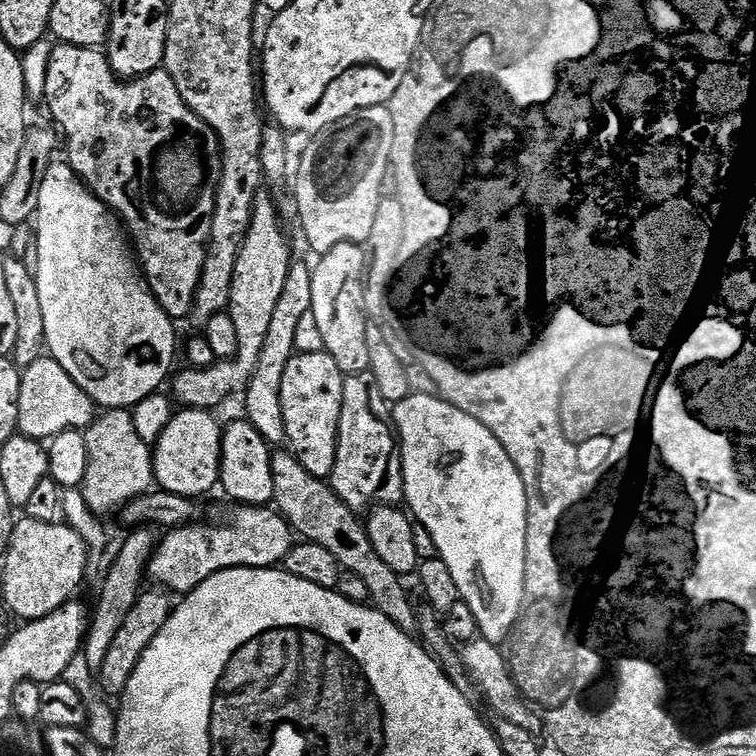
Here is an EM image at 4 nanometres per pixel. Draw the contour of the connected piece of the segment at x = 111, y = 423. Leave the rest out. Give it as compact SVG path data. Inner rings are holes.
M108 412L104 418L96 421L88 430L83 433L85 438L85 448L88 456L83 479L81 481L80 491L91 511L95 514L103 514L112 508L117 509L122 505L145 495L154 482L154 473L152 470L152 450L147 441L137 435L134 428L124 419L120 420L119 413Z

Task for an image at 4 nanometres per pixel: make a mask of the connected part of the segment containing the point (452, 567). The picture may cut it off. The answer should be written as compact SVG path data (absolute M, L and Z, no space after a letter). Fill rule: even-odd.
M417 392L393 403L390 410L390 424L398 441L398 452L400 448L403 503L411 519L428 531L436 547L435 555L450 574L453 589L459 599L470 606L470 614L474 614L479 635L492 644L503 645L509 639L518 616L517 605L516 608L512 605L518 600L518 560L507 548L508 539L512 536L512 519L516 516L516 496L512 493L513 469L506 463L492 435L474 417L459 412L453 404L441 400L439 395Z

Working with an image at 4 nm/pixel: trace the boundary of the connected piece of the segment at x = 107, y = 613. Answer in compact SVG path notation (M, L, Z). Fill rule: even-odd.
M132 530L128 537L124 540L124 545L120 548L120 553L116 556L116 561L108 568L108 573L104 576L104 585L100 588L100 597L96 600L96 612L94 608L94 615L90 620L90 627L86 633L86 643L82 648L82 655L88 660L89 669L100 670L103 669L104 659L106 654L110 650L112 645L112 640L115 639L118 634L120 627L124 624L124 618L130 612L134 605L136 605L136 600L139 598L142 585L140 585L140 578L144 576L146 565L148 560L151 559L151 554L154 550L154 536L148 532L140 532L144 530Z

